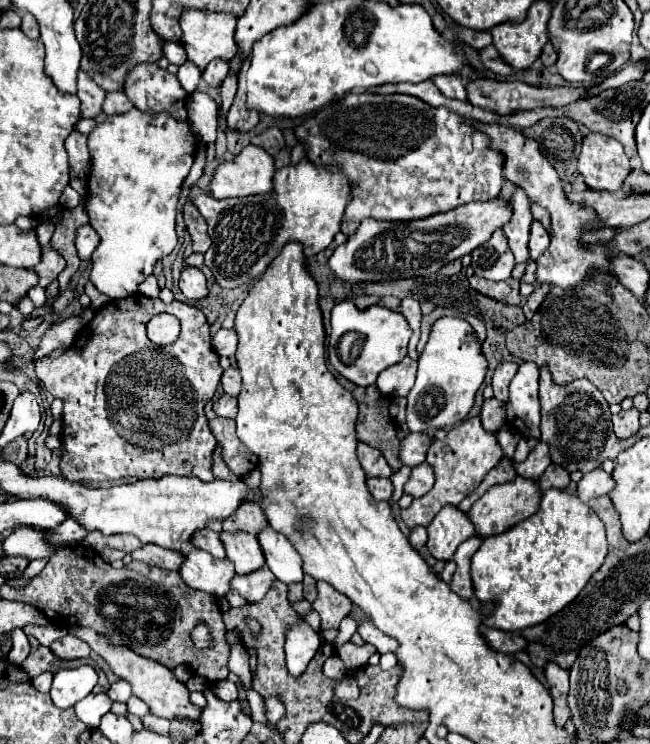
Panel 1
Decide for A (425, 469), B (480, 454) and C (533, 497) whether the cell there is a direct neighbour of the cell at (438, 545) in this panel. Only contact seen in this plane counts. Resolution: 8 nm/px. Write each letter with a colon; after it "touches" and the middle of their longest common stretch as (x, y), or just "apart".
A: apart
B: touches (439, 511)
C: touches (472, 523)

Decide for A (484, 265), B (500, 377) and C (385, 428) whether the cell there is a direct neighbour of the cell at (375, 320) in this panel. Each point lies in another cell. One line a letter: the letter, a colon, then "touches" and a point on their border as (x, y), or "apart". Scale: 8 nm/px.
A: apart
B: apart
C: touches (357, 384)

